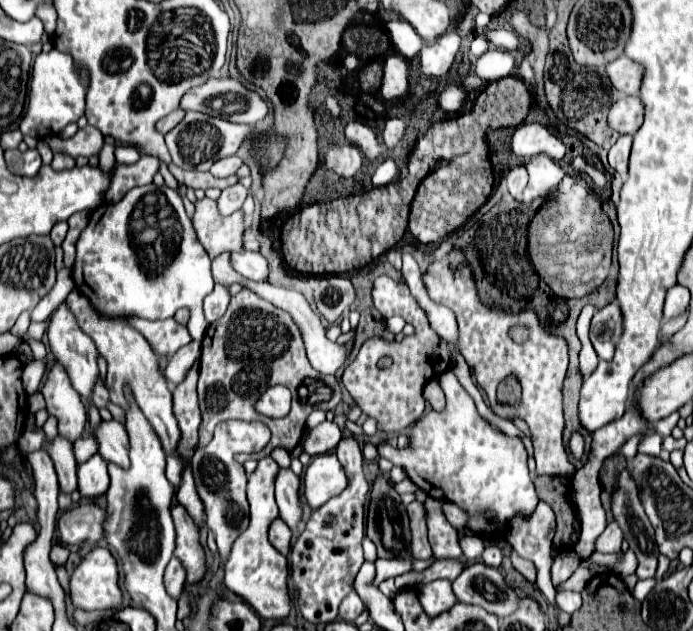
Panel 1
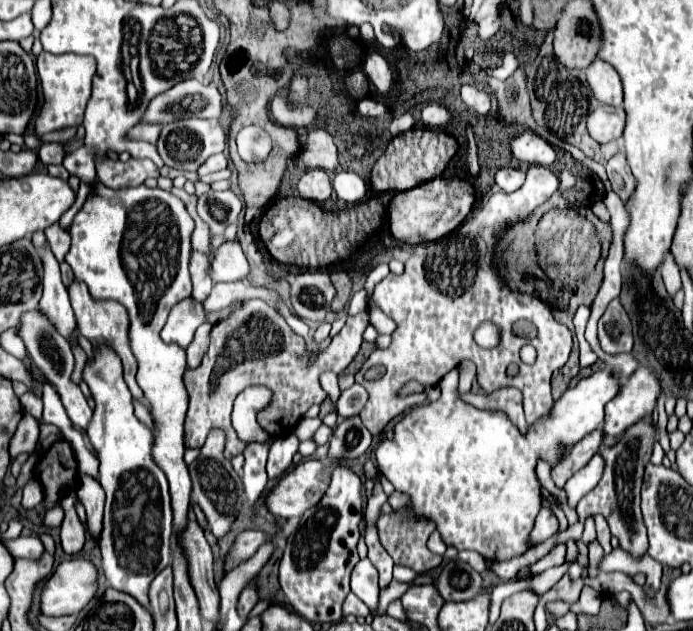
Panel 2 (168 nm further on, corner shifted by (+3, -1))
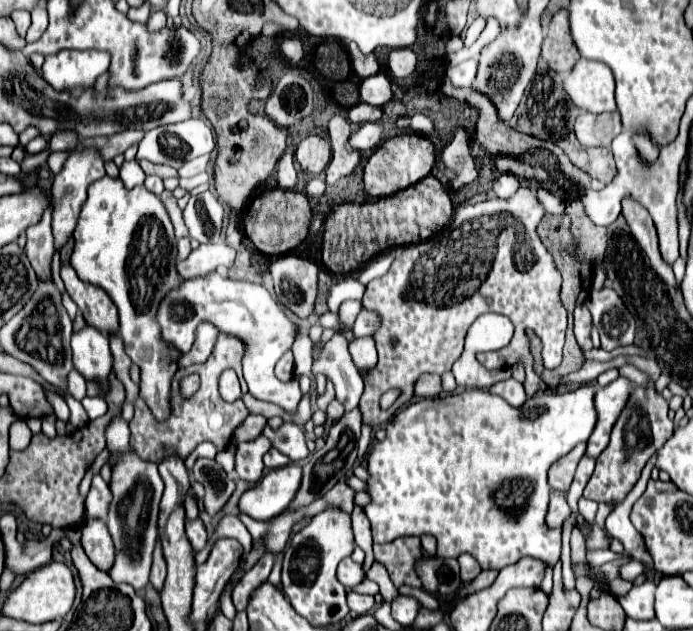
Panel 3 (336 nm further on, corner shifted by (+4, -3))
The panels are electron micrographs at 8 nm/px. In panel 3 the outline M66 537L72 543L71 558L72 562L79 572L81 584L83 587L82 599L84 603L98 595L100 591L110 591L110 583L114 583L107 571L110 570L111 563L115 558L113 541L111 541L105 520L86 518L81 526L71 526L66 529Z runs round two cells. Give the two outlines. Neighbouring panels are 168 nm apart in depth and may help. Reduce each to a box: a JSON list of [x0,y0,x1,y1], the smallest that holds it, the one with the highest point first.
[[81,518,115,571],[66,526,114,603]]

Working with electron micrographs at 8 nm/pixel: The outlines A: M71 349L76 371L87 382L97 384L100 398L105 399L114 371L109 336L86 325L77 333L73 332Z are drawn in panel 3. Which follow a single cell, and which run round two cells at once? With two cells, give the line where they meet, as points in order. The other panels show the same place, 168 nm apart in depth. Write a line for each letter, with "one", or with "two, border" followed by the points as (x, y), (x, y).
A: one

